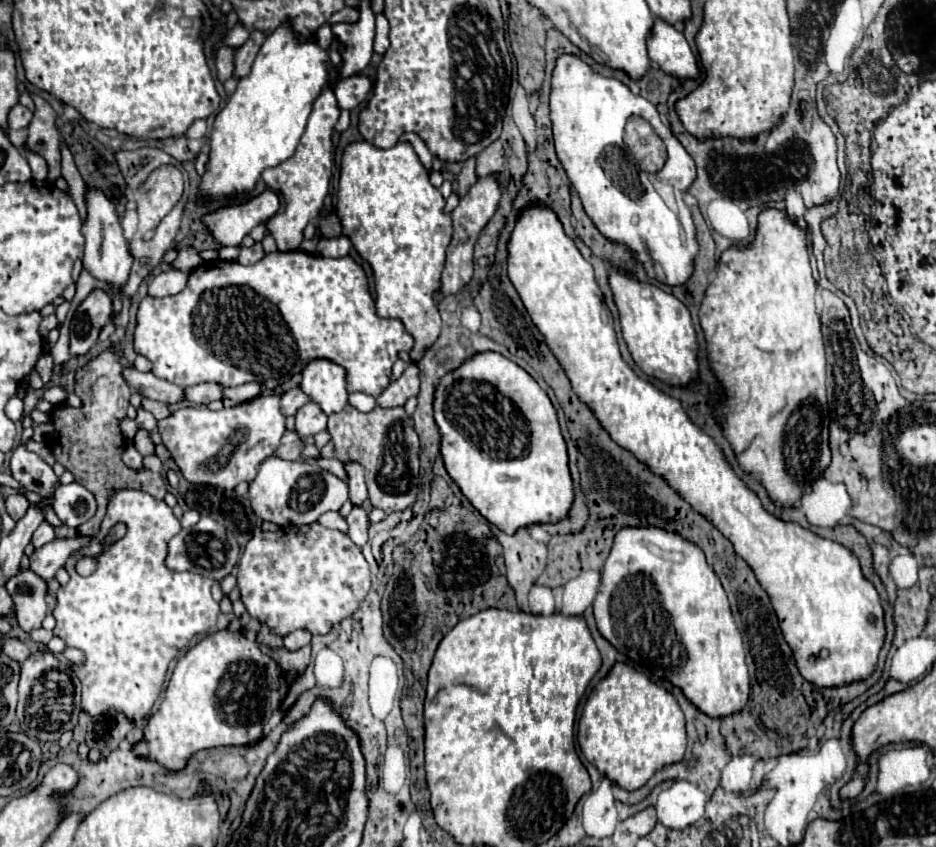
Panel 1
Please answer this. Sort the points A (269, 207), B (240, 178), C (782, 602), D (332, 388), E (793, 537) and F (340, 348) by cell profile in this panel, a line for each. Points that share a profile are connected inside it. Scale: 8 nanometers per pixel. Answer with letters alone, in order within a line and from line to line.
A
B
C E
D
F

